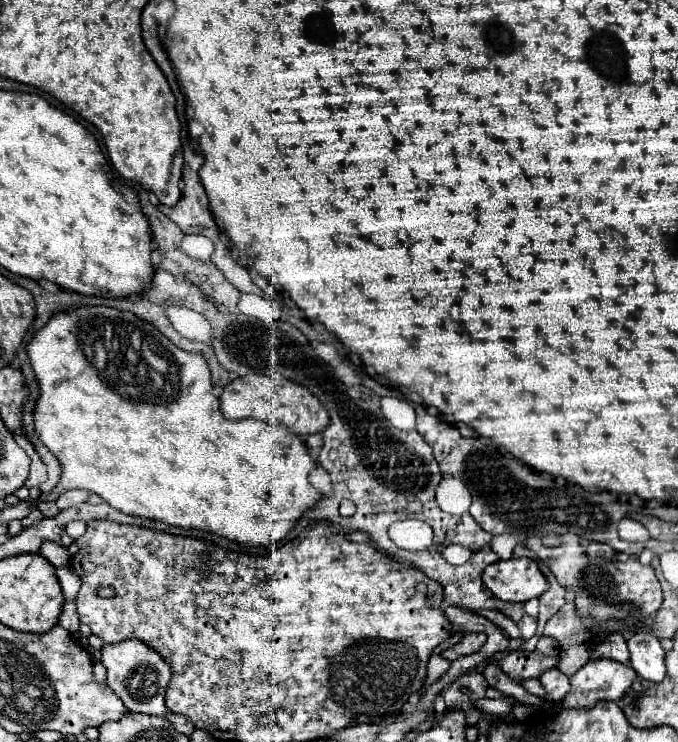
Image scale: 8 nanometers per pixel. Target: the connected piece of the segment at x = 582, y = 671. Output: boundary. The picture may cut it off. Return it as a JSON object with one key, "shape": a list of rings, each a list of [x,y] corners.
{"shape":[[[609,658],[589,660],[569,676],[571,690],[563,698],[563,708],[589,708],[603,698],[617,700],[627,692],[635,676],[637,674],[627,664]]]}

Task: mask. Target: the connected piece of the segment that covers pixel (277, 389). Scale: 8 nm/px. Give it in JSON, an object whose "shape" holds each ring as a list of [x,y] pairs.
{"shape":[[[247,374],[247,376],[235,378],[233,382],[229,382],[223,388],[223,394],[219,400],[221,400],[221,412],[227,420],[255,418],[255,420],[263,420],[269,424],[273,424],[273,420],[275,420],[299,436],[323,432],[325,426],[329,424],[327,410],[307,388],[295,384],[279,374],[269,374],[269,376]]]}

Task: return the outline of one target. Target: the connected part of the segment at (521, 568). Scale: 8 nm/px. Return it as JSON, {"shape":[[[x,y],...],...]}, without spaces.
{"shape":[[[509,558],[489,564],[483,572],[483,584],[505,602],[527,602],[549,588],[537,562],[531,558]]]}

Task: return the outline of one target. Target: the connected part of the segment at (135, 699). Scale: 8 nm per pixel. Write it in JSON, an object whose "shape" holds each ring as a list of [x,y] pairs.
{"shape":[[[123,640],[101,648],[101,662],[107,668],[109,688],[123,700],[129,712],[143,712],[155,716],[167,714],[163,696],[171,678],[171,670],[155,650],[151,650],[147,644],[141,644],[137,640]]]}

